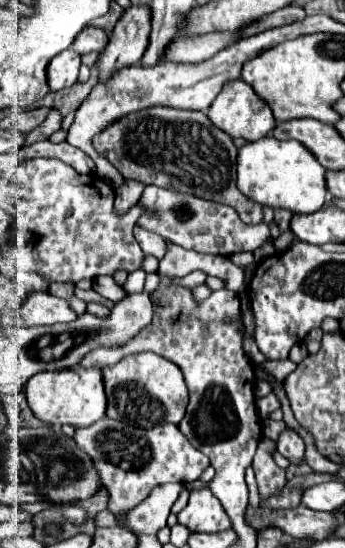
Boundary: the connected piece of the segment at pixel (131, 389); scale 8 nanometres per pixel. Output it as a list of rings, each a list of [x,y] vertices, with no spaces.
[[[145,351],[145,353],[135,353],[133,357],[123,357],[121,361],[117,361],[117,365],[109,365],[103,369],[103,383],[105,383],[107,417],[109,419],[119,419],[119,421],[125,421],[125,423],[141,427],[141,429],[151,429],[159,423],[175,423],[177,425],[185,415],[189,393],[187,393],[187,387],[183,381],[183,373],[181,373],[181,369],[177,369],[177,365],[173,365],[171,361],[163,359],[157,353]]]

